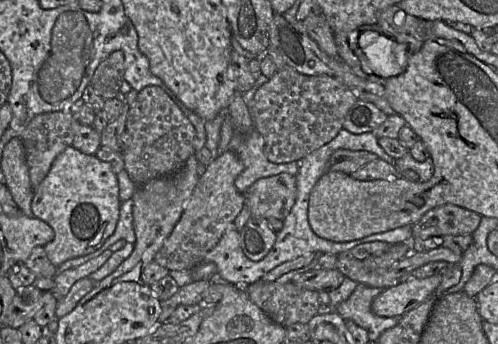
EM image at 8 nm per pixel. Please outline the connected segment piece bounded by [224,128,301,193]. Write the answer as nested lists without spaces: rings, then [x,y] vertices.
[[[255,128],[249,134],[234,132],[226,151],[236,153],[243,163],[244,169],[235,180],[236,188],[242,193],[261,178],[281,173],[296,176],[301,167],[301,161],[270,162],[265,154],[264,138]]]

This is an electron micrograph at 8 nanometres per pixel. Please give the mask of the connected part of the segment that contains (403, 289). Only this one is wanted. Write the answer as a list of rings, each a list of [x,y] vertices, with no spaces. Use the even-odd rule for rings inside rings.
[[[436,274],[427,278],[409,278],[395,286],[386,288],[375,297],[371,309],[381,317],[403,316],[429,299],[439,284],[442,275]]]

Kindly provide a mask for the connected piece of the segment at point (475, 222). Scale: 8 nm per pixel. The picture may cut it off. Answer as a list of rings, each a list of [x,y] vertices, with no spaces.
[[[444,204],[426,212],[412,225],[412,237],[427,239],[445,235],[472,235],[478,228],[481,216],[473,211]]]

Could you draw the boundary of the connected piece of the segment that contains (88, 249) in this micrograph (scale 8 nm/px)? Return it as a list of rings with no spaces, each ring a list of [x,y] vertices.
[[[72,146],[54,160],[44,180],[34,189],[33,215],[54,230],[54,238],[44,246],[50,262],[59,267],[69,259],[88,255],[114,233],[121,200],[117,174],[96,155],[87,155]]]

